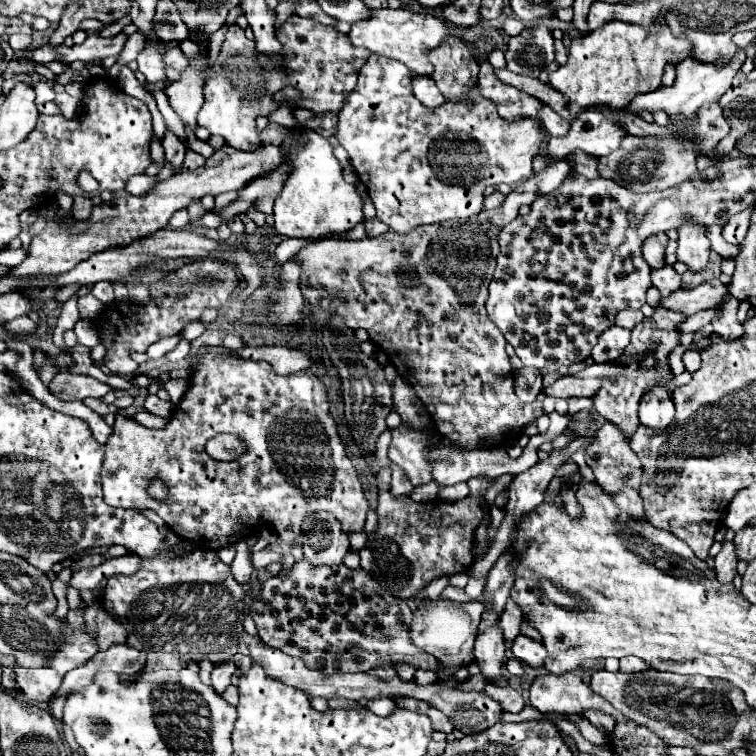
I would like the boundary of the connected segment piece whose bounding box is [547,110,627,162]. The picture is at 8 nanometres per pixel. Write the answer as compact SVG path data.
M587 110L577 116L577 120L571 124L571 130L563 138L551 138L549 140L549 162L565 160L569 154L575 154L577 150L583 150L591 156L607 156L609 152L617 150L621 144L621 138L627 132L621 130L617 124L613 124L609 118L605 118L597 110Z

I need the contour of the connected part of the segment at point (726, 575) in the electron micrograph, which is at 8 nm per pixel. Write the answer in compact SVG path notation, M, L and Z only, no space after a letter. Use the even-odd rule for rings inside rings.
M725 542L721 552L715 556L715 570L721 582L731 582L737 576L737 554L733 542Z

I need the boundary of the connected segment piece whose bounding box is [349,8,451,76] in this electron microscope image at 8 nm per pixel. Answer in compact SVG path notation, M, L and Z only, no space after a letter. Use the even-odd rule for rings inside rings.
M383 8L383 10L375 10L373 18L369 18L369 22L361 20L355 22L349 38L353 42L353 46L363 46L375 54L387 56L387 58L397 58L401 62L405 62L405 66L409 66L409 70L415 76L431 76L433 74L433 64L427 60L429 50L437 48L445 36L451 34L451 28L445 20L433 16L433 14L417 14L409 8L399 8L399 10L391 10L391 8Z

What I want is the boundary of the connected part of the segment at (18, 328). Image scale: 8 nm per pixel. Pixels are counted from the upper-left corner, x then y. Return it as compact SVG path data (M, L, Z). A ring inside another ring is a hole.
M29 316L15 318L15 320L11 320L11 322L7 322L7 324L5 324L5 328L7 328L13 336L25 336L25 334L33 332L33 330L35 330L35 326L37 326L37 324L35 324Z

